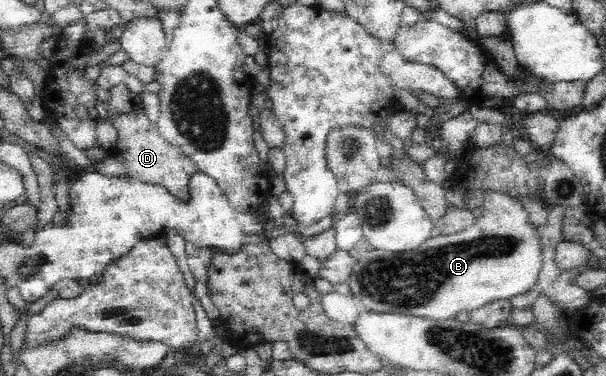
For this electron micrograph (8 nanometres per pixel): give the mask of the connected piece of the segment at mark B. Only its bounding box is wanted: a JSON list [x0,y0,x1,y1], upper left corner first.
[347,189,543,321]

